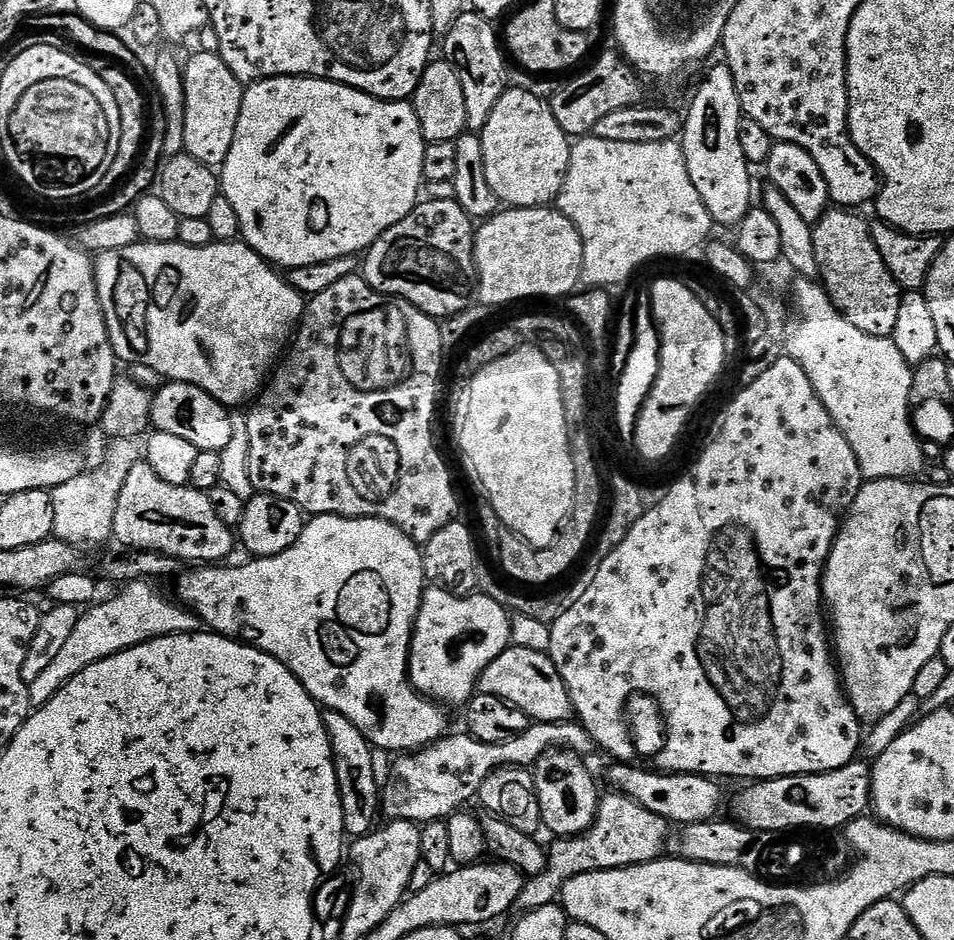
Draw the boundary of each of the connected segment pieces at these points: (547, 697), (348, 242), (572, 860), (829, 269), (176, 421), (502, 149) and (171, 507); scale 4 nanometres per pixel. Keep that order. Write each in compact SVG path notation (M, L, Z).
M510 646L480 676L479 691L485 696L502 698L511 708L522 710L537 724L562 724L573 719L570 694L547 652Z
M275 76L244 88L242 110L238 114L238 130L234 130L234 146L230 146L230 154L226 154L218 172L220 190L223 196L230 198L230 206L234 206L234 211L238 213L243 243L249 244L269 264L287 270L310 266L314 262L330 262L330 258L363 253L383 232L390 230L390 226L402 222L402 218L415 210L421 199L420 184L425 183L422 174L425 143L418 114L412 109L411 103L402 100L378 100L357 88L333 80L319 80L313 76Z
M608 790L601 795L598 814L586 831L580 836L562 836L551 842L553 844L549 843L546 848L548 864L544 872L524 881L524 889L522 894L518 894L515 906L517 913L533 912L547 904L557 903L566 881L578 874L629 868L661 859L670 844L670 825L658 814L650 814L650 810L629 796L623 796L618 790Z
M829 210L820 220L812 225L814 238L814 258L820 271L818 280L824 292L832 300L832 304L862 334L891 337L895 324L898 322L898 306L902 289L894 274L886 270L886 262L882 262L882 254L878 254L878 246L872 238L869 221L864 221L860 214L852 210Z
M168 382L165 388L152 397L151 427L158 432L174 434L177 438L186 438L190 446L200 452L220 452L229 445L231 438L231 416L225 405L219 404L206 390L189 384Z
M509 86L505 88L502 98L498 98L498 106L494 106L486 126L478 135L482 142L482 158L486 162L486 182L490 182L490 190L494 190L501 205L508 208L542 208L555 201L562 190L572 144L562 126L558 126L549 101L534 98L534 94L526 94L526 90Z
M146 462L133 463L130 474L126 474L126 482L122 482L122 494L118 494L118 506L114 510L114 518L110 521L112 532L128 547L128 550L142 552L161 552L163 556L173 556L181 562L224 562L232 552L234 544L233 529L226 527L214 514L214 506L210 506L210 498L206 492L200 492L191 486L170 486L170 482L162 482L154 470Z

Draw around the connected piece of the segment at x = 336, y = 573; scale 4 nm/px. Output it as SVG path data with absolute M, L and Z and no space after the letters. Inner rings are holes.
M312 516L307 521L302 530L302 534L298 534L298 542L294 542L294 546L290 546L290 550L282 550L282 554L274 554L273 556L261 556L259 558L249 559L249 564L240 564L237 568L224 568L228 566L196 566L193 572L185 571L183 575L175 581L176 592L179 603L183 604L185 608L196 613L200 617L201 625L205 629L211 630L218 636L226 636L230 640L239 640L245 644L250 644L252 647L262 650L266 654L270 654L274 658L278 658L278 662L282 662L282 666L286 666L294 674L294 678L298 678L298 682L302 682L302 686L311 696L316 700L317 704L323 706L329 712L337 712L346 718L350 718L350 722L354 722L354 726L358 726L358 730L362 730L362 734L372 745L373 749L380 750L385 748L388 752L396 752L395 754L411 754L419 749L425 748L428 744L433 744L435 740L440 740L442 737L449 735L450 728L448 728L448 716L443 707L437 704L435 700L429 700L426 696L421 696L412 686L411 680L408 679L408 651L412 645L412 627L416 621L416 615L420 609L420 603L424 597L424 590L426 581L424 579L424 554L421 545L413 542L405 532L398 526L394 526L385 520L378 518L370 518L369 516Z

